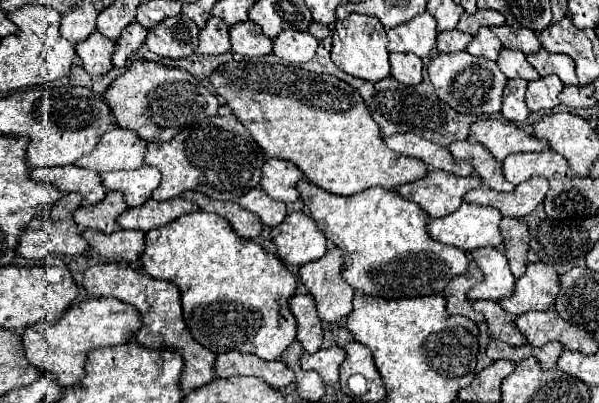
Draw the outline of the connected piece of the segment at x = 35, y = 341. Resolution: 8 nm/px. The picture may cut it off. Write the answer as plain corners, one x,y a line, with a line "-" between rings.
88,299
82,305
72,305
54,325
36,323
22,333
26,359
42,369
48,369
60,387
74,387
84,375
88,353
106,345
128,343
142,327
142,317
136,307
118,299

